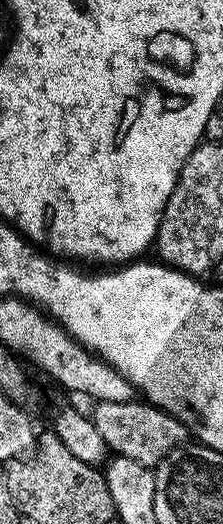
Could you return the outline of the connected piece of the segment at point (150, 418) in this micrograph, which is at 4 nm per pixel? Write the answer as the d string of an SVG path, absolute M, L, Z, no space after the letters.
M132 398L125 402L100 400L94 407L95 409L90 409L89 415L92 422L97 426L97 434L101 434L101 438L105 438L108 449L114 455L133 458L133 462L154 466L158 464L161 458L165 458L165 454L169 454L174 448L180 447L188 439L188 437L186 438L187 432L183 429L182 422L179 421L182 419L178 415L165 412L161 408L154 408L152 404L140 402L138 399Z

